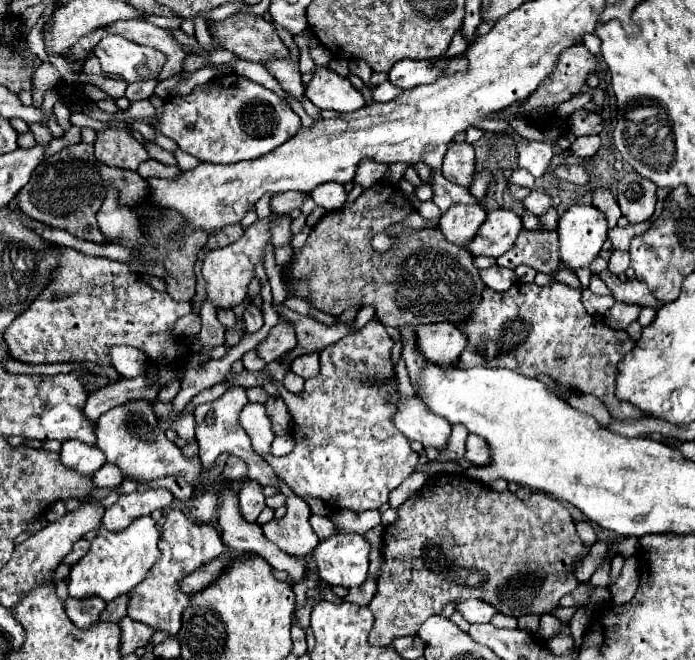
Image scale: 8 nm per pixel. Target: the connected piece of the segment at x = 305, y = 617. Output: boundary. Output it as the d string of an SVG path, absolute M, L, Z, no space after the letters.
M309 600L309 604L307 604L305 608L297 608L297 610L295 610L295 616L297 616L301 628L305 628L305 630L309 628L309 614L311 614L311 608L313 608L315 602L317 602L317 600Z

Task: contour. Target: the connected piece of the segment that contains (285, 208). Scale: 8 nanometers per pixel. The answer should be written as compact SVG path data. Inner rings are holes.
M285 192L285 194L273 196L273 200L271 200L271 210L277 212L277 214L289 214L291 210L301 208L301 204L303 204L303 200L305 200L307 196L309 196L309 194L305 194L305 192Z

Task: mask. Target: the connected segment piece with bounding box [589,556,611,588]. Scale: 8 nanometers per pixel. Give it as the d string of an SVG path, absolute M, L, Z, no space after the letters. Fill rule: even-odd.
M611 556L603 562L603 566L599 566L597 570L595 570L595 574L591 576L591 584L593 586L601 586L601 588L609 588L609 562L611 562Z

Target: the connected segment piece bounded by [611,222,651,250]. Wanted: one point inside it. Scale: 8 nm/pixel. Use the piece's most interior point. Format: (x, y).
(620, 237)

